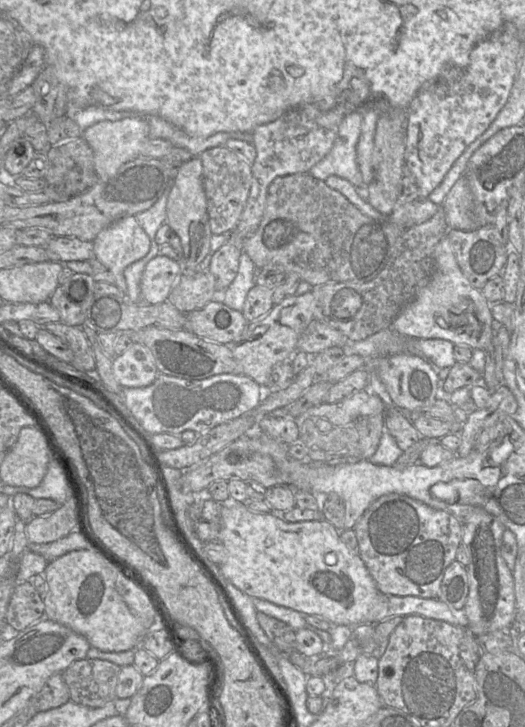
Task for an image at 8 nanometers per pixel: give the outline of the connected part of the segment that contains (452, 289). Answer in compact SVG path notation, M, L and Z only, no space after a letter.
M445 236L435 247L434 269L415 297L400 311L391 328L405 338L443 339L472 349L494 350L492 305L473 287L460 269L450 240Z

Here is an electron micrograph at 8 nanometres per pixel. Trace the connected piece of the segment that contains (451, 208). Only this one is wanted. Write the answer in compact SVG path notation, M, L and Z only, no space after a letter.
M461 177L448 192L444 211L448 228L465 231L492 224L495 218L483 203L475 200L465 177Z

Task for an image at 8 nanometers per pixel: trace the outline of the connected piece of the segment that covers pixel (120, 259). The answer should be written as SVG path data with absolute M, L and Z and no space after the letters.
M127 216L104 228L92 242L95 259L113 274L115 285L127 294L124 269L148 254L149 236L135 216Z

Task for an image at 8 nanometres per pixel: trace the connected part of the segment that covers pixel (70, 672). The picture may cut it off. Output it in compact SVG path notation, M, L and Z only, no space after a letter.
M85 657L74 661L62 672L70 700L93 708L114 700L120 669L103 659Z

